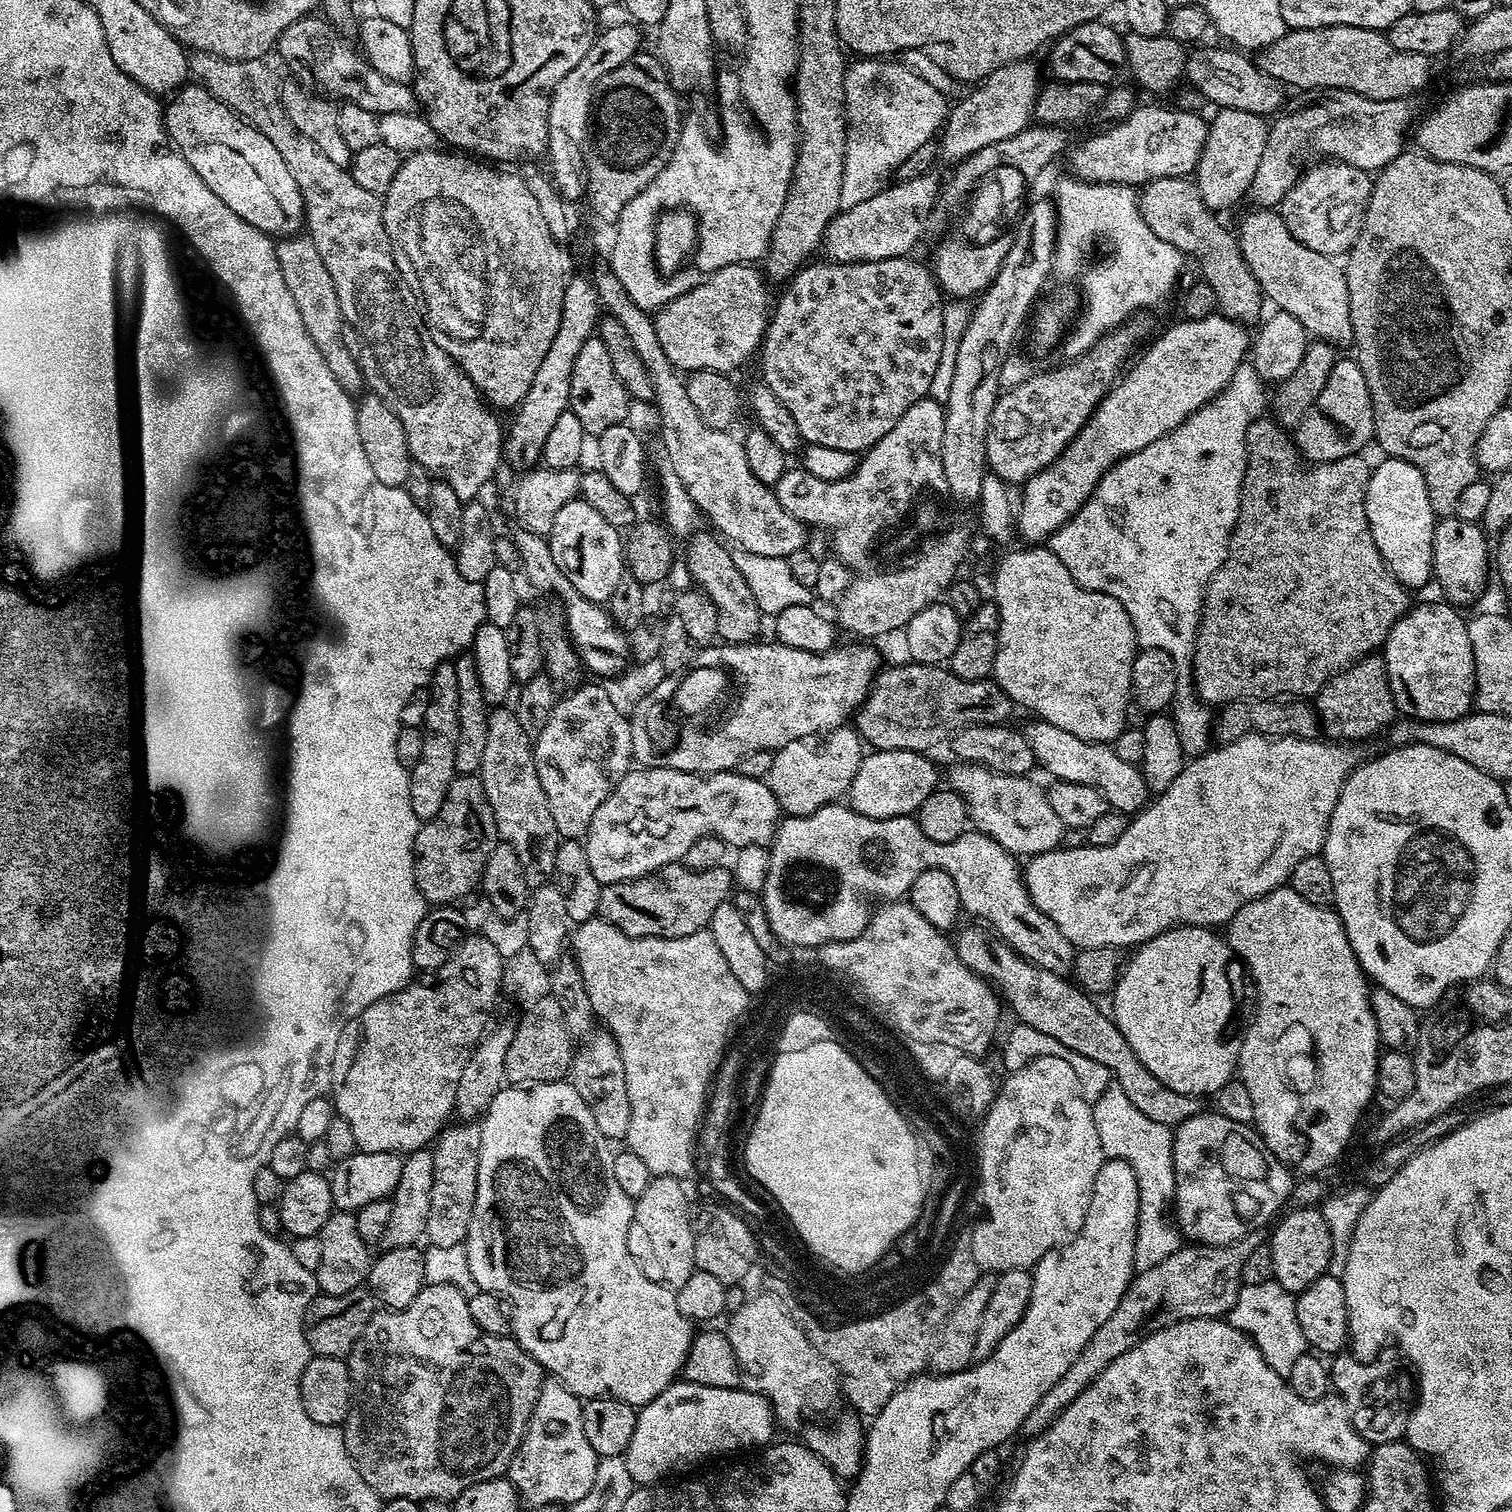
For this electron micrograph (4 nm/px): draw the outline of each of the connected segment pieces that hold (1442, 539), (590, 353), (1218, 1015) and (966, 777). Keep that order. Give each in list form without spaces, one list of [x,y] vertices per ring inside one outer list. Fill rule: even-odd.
[[[1454,514],[1437,519],[1432,539],[1432,575],[1444,591],[1443,599],[1453,605],[1468,604],[1484,588],[1490,576],[1489,537],[1477,522],[1466,522]]]
[[[593,334],[578,350],[578,358],[574,361],[574,374],[570,374],[569,409],[578,414],[578,422],[582,422],[585,433],[595,438],[602,430],[610,430],[610,426],[625,423],[628,417],[630,397],[628,390],[622,386],[618,374],[614,374],[614,365],[610,363],[610,350],[606,350],[604,341]]]
[[[1182,924],[1150,938],[1131,953],[1129,960],[1127,957],[1110,996],[1110,1015],[1118,1030],[1122,1030],[1122,1038],[1130,1042],[1130,1050],[1138,1054],[1142,1066],[1158,1082],[1170,1086],[1170,1090],[1201,1098],[1211,1097],[1237,1075],[1240,1058],[1240,1040],[1223,1040],[1232,1020],[1232,984],[1228,981],[1230,949],[1225,937],[1216,934],[1210,928]]]
[[[967,762],[953,763],[953,768],[946,772],[946,784],[964,800],[968,809],[968,819],[971,827],[977,832],[985,832],[998,846],[1002,846],[1007,852],[1017,858],[1031,858],[1043,852],[1052,852],[1061,847],[1066,836],[1066,829],[1062,818],[1054,814],[1048,801],[1048,793],[1043,787],[1032,781],[1028,776],[1011,776],[984,768],[981,764],[970,764]]]

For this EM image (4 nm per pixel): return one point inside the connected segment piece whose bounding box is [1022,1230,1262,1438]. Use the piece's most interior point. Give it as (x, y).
(1203, 1281)

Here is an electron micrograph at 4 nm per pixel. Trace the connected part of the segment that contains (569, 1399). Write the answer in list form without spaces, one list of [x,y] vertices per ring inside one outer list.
[[[545,1379],[534,1410],[530,1414],[528,1428],[506,1473],[506,1478],[516,1487],[516,1493],[525,1505],[533,1504],[536,1508],[544,1508],[547,1504],[569,1506],[585,1498],[594,1485],[598,1457],[594,1446],[590,1446],[590,1441],[582,1430],[583,1409],[581,1397],[575,1396],[561,1380]]]

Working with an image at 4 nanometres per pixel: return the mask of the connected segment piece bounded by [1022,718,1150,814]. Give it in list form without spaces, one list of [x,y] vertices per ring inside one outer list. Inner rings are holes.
[[[1039,718],[1029,719],[1029,724],[1022,728],[1026,742],[1030,744],[1030,750],[1034,750],[1034,758],[1037,765],[1042,769],[1045,768],[1049,772],[1049,777],[1057,780],[1065,780],[1066,782],[1082,782],[1082,786],[1094,786],[1100,790],[1102,798],[1106,798],[1109,809],[1125,814],[1135,814],[1149,803],[1150,793],[1144,776],[1140,773],[1139,767],[1130,762],[1118,758],[1118,754],[1114,754],[1111,743],[1097,742],[1095,740],[1083,740],[1082,738],[1074,738],[1074,734],[1069,734],[1066,730],[1061,730],[1059,726],[1050,726],[1050,722]]]

